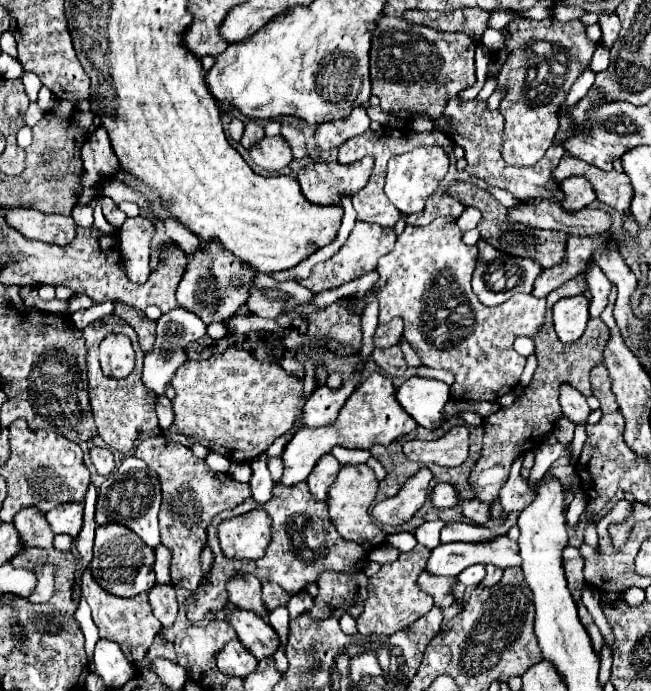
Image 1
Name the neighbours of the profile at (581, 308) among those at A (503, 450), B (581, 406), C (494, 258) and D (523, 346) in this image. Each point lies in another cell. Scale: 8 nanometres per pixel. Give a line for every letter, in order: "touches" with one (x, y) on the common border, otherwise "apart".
A: touches (557, 302)
B: apart
C: apart
D: apart

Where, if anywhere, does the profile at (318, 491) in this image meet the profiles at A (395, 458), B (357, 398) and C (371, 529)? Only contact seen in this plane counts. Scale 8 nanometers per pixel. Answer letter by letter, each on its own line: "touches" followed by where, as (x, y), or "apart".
A: apart
B: touches (315, 465)
C: touches (333, 483)

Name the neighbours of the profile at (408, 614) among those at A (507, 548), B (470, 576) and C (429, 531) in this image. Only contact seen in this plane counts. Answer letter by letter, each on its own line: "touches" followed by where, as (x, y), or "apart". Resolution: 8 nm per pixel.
A: touches (428, 559)
B: apart
C: touches (425, 546)

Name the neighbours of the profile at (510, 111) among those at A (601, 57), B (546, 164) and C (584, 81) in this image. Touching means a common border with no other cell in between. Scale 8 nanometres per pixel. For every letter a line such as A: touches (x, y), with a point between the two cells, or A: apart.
A: touches (592, 55)
B: touches (500, 147)
C: touches (573, 84)

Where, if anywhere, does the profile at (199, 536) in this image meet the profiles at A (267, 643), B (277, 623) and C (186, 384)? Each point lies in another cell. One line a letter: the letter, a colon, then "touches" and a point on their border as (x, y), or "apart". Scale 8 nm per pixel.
A: apart
B: apart
C: touches (174, 440)

